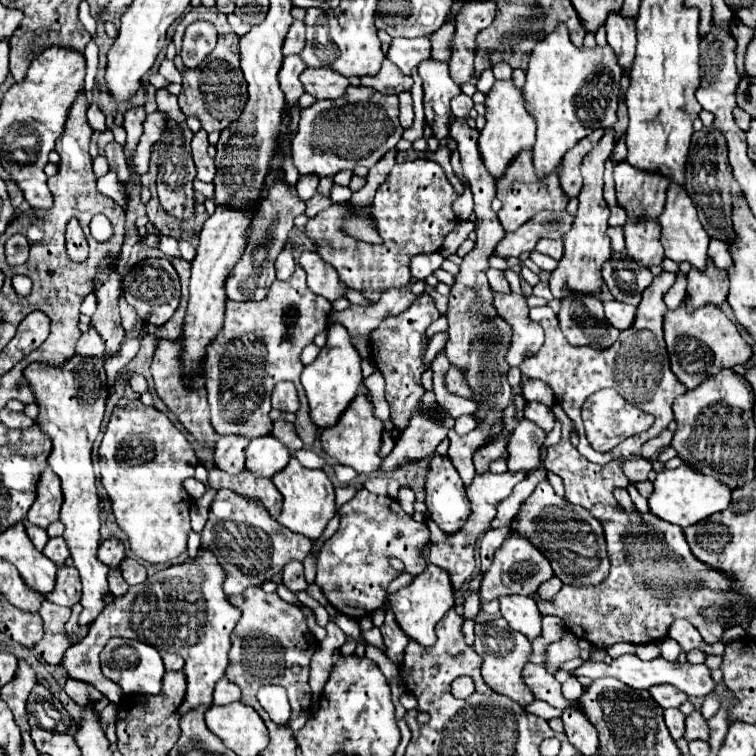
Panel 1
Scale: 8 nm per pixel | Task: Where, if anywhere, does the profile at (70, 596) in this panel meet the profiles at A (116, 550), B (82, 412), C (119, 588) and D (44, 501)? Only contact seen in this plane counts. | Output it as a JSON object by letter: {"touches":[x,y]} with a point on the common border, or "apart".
{"A":"apart","B":{"touches":[80,580]},"C":"apart","D":"apart"}

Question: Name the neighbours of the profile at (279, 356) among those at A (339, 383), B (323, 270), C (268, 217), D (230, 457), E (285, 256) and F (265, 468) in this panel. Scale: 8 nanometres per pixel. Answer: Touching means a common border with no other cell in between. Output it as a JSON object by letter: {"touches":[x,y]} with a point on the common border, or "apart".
{"A":{"touches":[307,400]},"B":{"touches":[308,285]},"C":{"touches":[254,300]},"D":{"touches":[236,434]},"E":{"touches":[289,276]},"F":{"touches":[260,435]}}

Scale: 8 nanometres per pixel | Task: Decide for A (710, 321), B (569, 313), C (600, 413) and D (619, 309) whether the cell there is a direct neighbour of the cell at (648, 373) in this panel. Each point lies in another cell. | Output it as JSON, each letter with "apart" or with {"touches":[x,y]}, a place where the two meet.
{"A":{"touches":[668,354]},"B":{"touches":[584,345]},"C":{"touches":[629,403]},"D":{"touches":[632,323]}}

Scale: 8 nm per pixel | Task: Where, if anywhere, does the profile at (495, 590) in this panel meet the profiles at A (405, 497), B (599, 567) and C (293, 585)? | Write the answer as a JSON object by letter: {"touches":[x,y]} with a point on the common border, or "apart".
{"A":"apart","B":{"touches":[538,550]},"C":"apart"}

